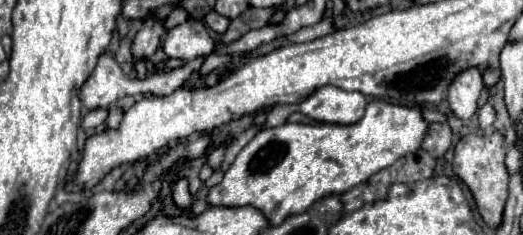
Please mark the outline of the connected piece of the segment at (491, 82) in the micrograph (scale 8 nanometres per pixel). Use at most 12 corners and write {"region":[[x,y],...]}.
{"region":[[483,68],[483,82],[493,88],[501,78],[499,68]]}

